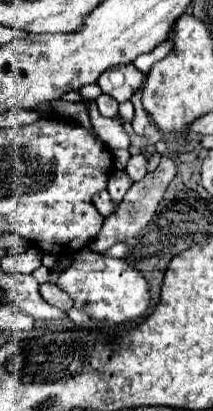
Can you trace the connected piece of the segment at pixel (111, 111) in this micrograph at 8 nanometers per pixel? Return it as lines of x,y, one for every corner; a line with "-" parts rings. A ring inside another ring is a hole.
100,95
96,99
96,105
98,105
98,111
104,115
104,117
116,117
118,115
118,103
110,97
110,95

